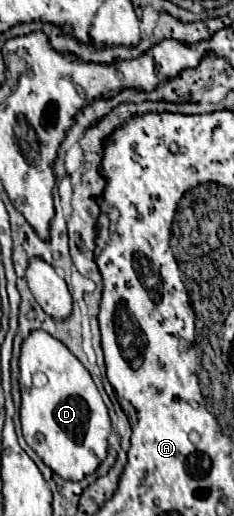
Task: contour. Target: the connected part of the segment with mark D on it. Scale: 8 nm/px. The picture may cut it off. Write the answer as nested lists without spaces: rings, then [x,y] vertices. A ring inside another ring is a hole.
[[[31,331],[19,357],[21,425],[27,445],[63,479],[81,481],[107,455],[111,421],[107,407],[83,363],[47,331]]]

